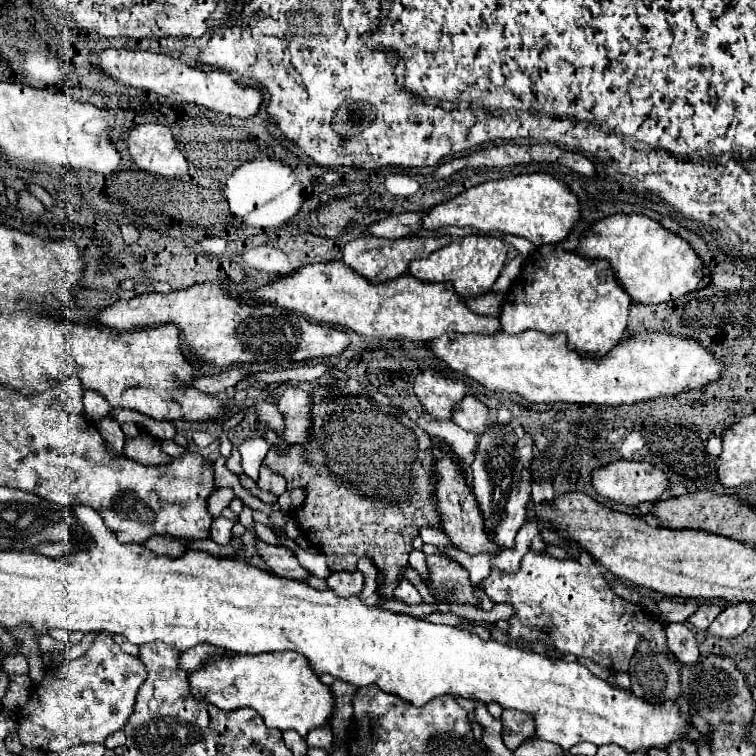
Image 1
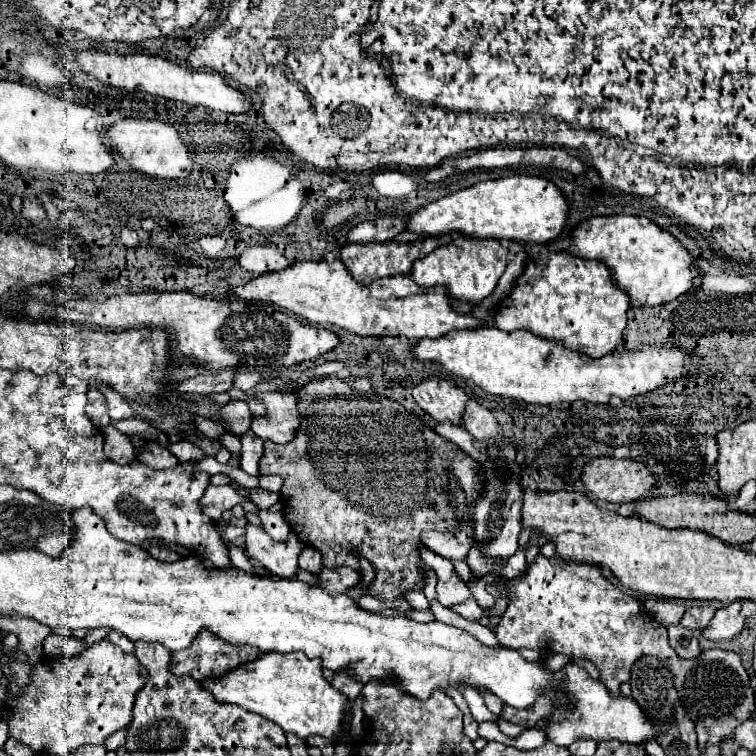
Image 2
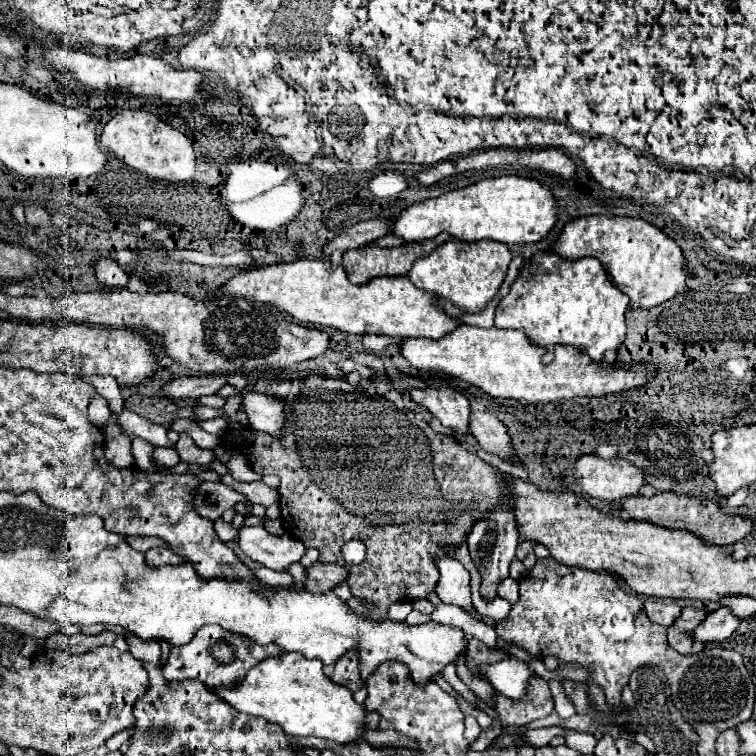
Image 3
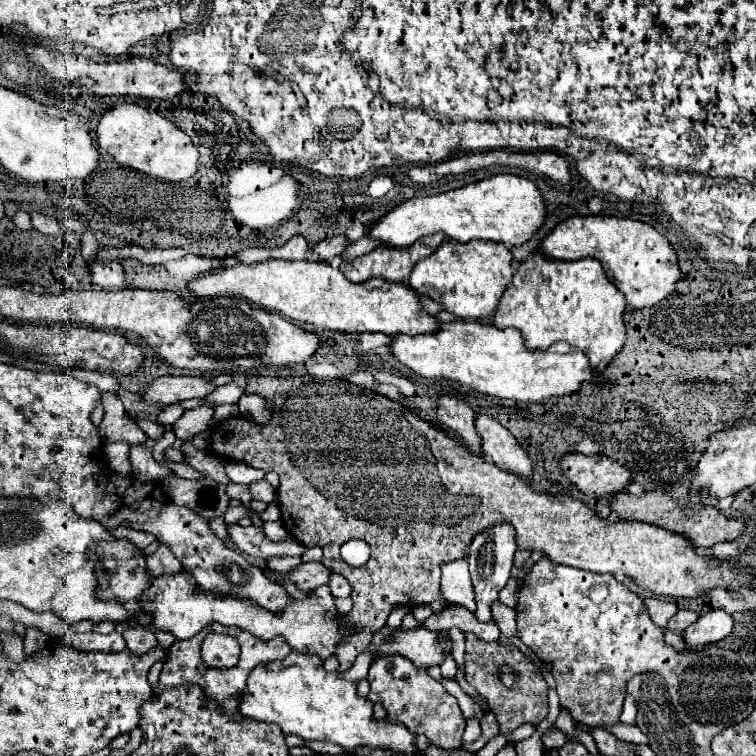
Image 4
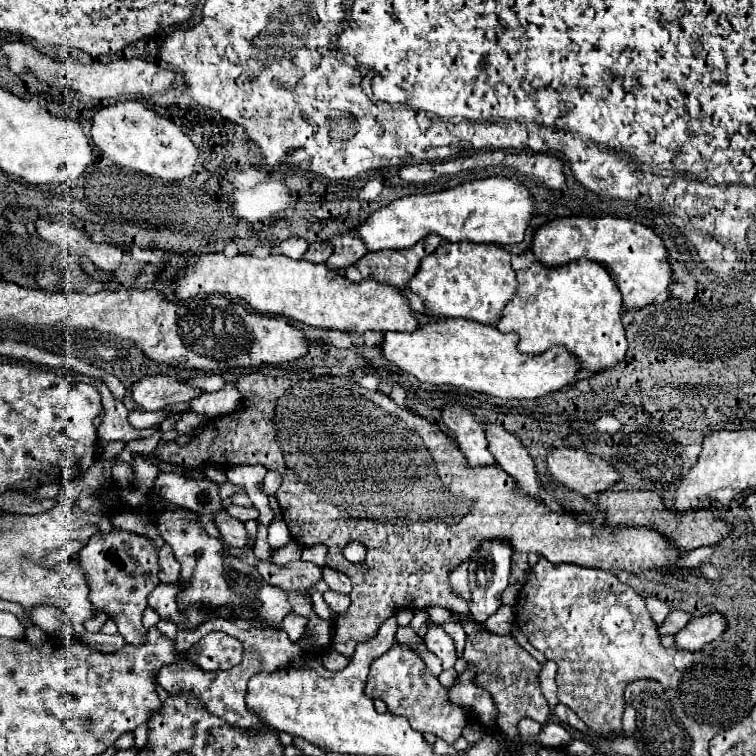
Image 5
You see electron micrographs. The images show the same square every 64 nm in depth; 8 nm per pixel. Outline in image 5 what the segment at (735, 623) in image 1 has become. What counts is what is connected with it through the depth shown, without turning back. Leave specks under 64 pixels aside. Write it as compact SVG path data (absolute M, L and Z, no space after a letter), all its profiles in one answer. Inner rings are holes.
M718 612L692 618L692 620L676 634L674 648L678 648L678 650L688 650L688 652L698 652L698 650L702 650L704 644L716 640L716 638L724 632L724 628L726 628L726 620L724 620L724 616L718 614Z

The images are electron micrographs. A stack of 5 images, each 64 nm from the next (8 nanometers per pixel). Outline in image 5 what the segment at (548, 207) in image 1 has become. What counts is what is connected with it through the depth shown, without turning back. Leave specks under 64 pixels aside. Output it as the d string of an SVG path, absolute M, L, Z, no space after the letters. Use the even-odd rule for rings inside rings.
M496 176L472 180L434 194L414 194L398 198L362 220L356 226L356 232L368 252L376 252L382 248L410 248L428 234L438 234L448 242L466 240L472 244L506 246L522 242L532 212L534 206L528 190L518 180Z

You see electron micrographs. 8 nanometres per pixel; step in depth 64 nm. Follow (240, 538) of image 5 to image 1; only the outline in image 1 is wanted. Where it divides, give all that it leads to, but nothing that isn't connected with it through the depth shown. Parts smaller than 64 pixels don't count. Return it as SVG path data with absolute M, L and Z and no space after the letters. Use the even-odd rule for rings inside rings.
M256 538L256 552L262 558L262 562L280 578L304 580L308 576L308 572L298 564L296 554L286 546L274 546Z

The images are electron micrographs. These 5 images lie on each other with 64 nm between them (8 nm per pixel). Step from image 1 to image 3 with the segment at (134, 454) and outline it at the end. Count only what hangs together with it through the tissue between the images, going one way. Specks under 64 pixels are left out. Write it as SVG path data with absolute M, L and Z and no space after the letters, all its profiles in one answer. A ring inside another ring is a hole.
M156 448L154 462L158 466L176 466L180 462L180 458L178 458L178 452L174 448Z

